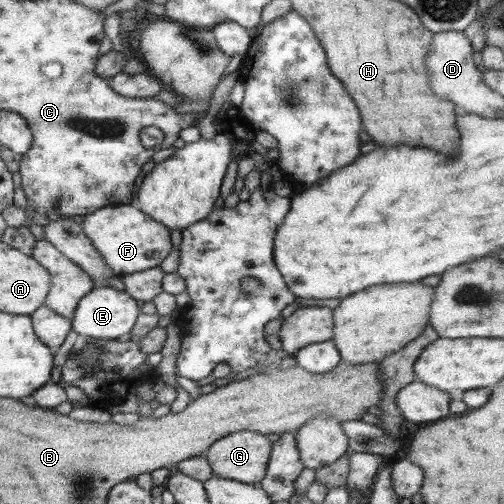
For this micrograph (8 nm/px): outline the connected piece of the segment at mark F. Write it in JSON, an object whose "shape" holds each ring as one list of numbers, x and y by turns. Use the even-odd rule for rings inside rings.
{"shape":[[132,205,108,206,82,218,80,224,115,274,129,275,160,266,170,254,170,229]]}

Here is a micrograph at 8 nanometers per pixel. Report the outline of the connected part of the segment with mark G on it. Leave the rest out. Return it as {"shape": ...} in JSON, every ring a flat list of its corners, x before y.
{"shape":[[252,431,233,432,212,443,204,456,216,477,242,481,244,484,259,483,267,474,267,464,271,460,273,442,269,436]]}

